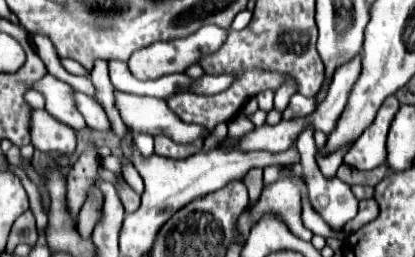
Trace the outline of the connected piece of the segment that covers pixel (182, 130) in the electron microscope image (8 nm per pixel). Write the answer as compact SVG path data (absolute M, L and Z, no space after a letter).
M114 90L114 106L120 112L122 122L132 130L132 132L144 132L150 136L168 136L170 140L174 140L176 144L194 144L196 140L206 140L210 136L210 130L198 126L198 124L186 124L182 122L168 106L166 100L158 100L158 98L146 98L146 96L134 96L134 94L126 94L120 90Z

